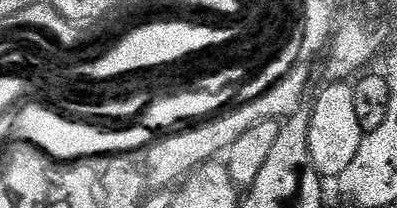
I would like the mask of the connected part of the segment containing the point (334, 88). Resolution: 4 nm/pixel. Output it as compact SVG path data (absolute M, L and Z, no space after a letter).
M335 79L319 93L315 106L309 109L311 122L309 123L309 155L311 167L320 178L337 179L349 163L353 163L353 155L357 155L357 147L361 147L365 136L360 121L357 120L357 111L353 104L353 88L346 80Z

